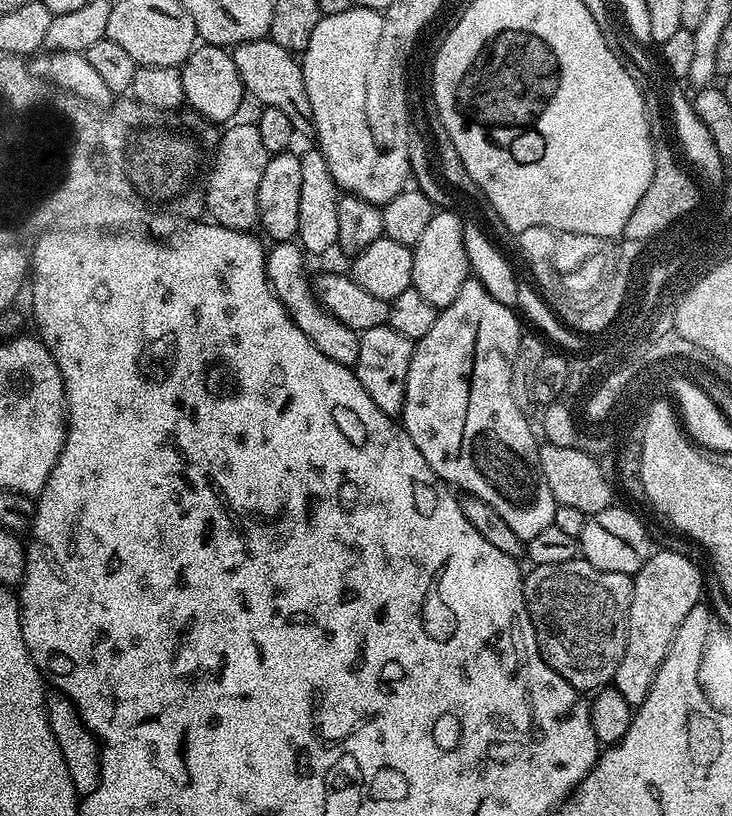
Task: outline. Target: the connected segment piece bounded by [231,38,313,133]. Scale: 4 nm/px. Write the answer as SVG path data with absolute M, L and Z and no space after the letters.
M270 38L238 44L231 49L234 66L238 66L238 74L244 83L245 93L252 96L264 108L282 110L286 118L290 118L293 129L297 133L313 131L312 111L310 110L310 94L306 94L304 69L301 61L291 52L287 52L278 42Z

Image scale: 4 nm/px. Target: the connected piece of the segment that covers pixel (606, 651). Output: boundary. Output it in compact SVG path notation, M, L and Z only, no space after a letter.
M583 558L558 562L558 566L535 566L531 571L524 576L524 601L545 662L577 690L599 690L611 685L618 662L622 662L622 654L626 654L632 577L598 570Z

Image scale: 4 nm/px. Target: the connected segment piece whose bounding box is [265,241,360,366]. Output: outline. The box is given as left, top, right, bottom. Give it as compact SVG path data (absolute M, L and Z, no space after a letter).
M279 241L267 251L265 268L272 291L282 301L284 308L291 315L292 321L328 358L333 358L340 365L355 365L358 358L359 335L352 328L338 321L326 311L317 300L309 276L306 274L306 259L303 249L293 241Z

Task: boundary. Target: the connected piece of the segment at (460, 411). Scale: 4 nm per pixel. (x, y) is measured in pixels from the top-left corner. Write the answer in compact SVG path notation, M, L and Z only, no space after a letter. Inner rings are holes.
M469 278L462 286L462 290L458 290L458 298L454 298L454 302L450 302L450 306L437 311L434 326L426 333L426 338L415 341L410 358L410 374L406 374L406 402L404 403L402 427L406 430L410 442L414 442L414 446L418 446L422 458L426 458L426 462L430 462L430 470L434 470L434 474L438 474L440 479L453 489L482 498L482 502L494 506L494 510L498 510L498 514L502 514L506 526L510 526L510 530L514 530L514 534L518 534L527 542L530 538L534 538L534 534L539 534L542 530L546 530L546 526L553 524L552 519L556 513L557 502L554 494L550 494L550 486L546 486L546 478L542 478L538 436L536 440L535 434L532 433L531 422L524 417L527 416L525 409L520 408L518 402L514 402L514 394L512 393L512 359L514 354L518 354L518 342L522 335L520 322L522 323L521 317L511 307L503 305L502 302L498 302L497 299L490 296L490 292L486 290L486 286L482 284L480 279Z

